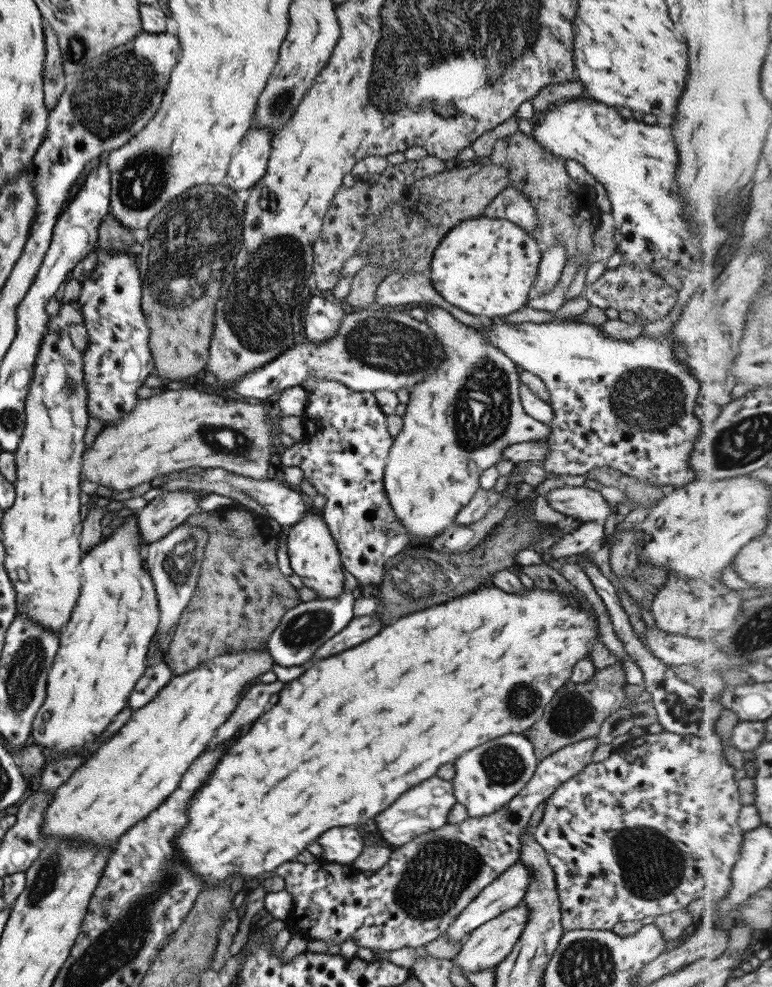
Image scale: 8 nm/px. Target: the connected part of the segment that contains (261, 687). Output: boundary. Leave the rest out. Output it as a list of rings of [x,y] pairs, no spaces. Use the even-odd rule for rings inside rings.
[[[277,680],[267,684],[254,681],[246,687],[235,708],[215,731],[215,736],[208,742],[204,751],[210,751],[215,745],[220,745],[224,740],[239,734],[242,728],[247,727],[263,714],[268,707],[267,700],[271,698],[271,694],[278,694],[283,687],[284,683]]]

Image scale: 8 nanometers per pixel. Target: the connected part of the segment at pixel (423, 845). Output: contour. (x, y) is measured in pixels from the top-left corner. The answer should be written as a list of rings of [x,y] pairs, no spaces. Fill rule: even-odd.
[[[589,737],[556,750],[538,761],[524,788],[507,805],[481,818],[468,816],[461,822],[446,822],[441,828],[418,834],[409,842],[392,849],[389,860],[379,870],[372,871],[371,876],[365,876],[352,865],[327,862],[320,857],[309,864],[296,860],[283,862],[273,870],[273,874],[284,880],[283,888],[292,896],[292,909],[283,920],[284,926],[291,930],[291,934],[302,934],[307,940],[322,940],[327,946],[352,940],[358,947],[363,946],[371,951],[421,949],[422,945],[443,934],[484,886],[519,860],[520,832],[526,828],[531,812],[552,795],[560,784],[584,770],[592,762],[592,754],[597,747],[596,738]]]

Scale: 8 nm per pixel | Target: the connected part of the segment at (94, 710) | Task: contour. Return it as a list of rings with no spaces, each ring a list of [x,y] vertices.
[[[136,512],[124,513],[127,515],[125,522],[115,527],[107,540],[81,555],[79,598],[60,631],[58,649],[46,676],[46,695],[31,723],[33,743],[40,744],[42,749],[49,748],[54,758],[58,754],[63,758],[87,753],[83,749],[72,754],[61,754],[61,751],[97,738],[114,716],[125,708],[135,681],[145,672],[145,658],[151,636],[156,632],[159,611],[150,574],[141,566],[139,551],[144,542],[137,536]]]

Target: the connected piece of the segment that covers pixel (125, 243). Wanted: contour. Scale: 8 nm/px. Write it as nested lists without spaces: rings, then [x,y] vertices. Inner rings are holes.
[[[109,213],[101,219],[97,234],[96,245],[110,253],[139,250],[131,231]]]

